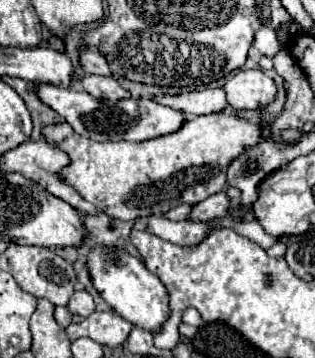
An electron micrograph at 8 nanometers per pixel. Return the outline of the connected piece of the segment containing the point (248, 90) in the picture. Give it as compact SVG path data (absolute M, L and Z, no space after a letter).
M234 71L224 85L228 103L242 109L260 109L276 99L276 83L262 71Z

